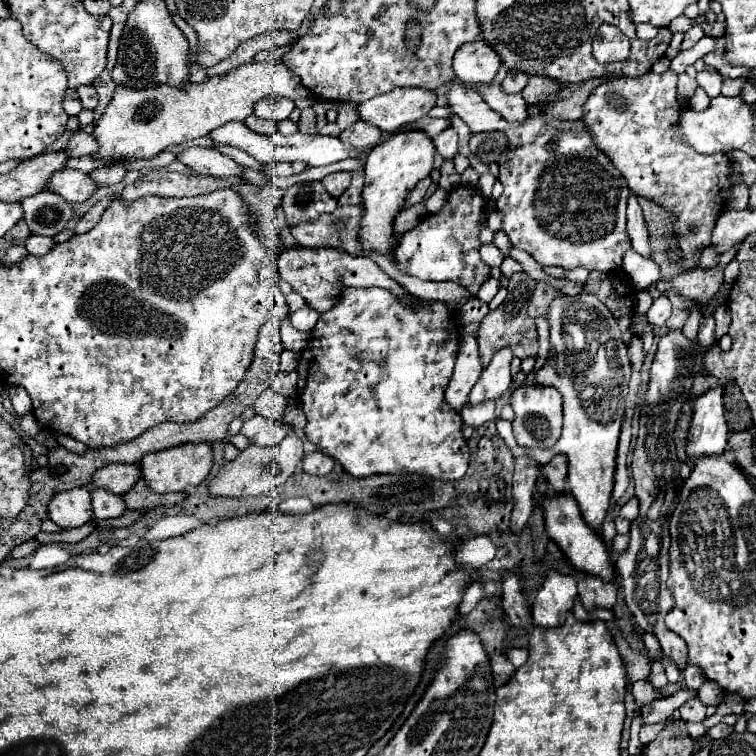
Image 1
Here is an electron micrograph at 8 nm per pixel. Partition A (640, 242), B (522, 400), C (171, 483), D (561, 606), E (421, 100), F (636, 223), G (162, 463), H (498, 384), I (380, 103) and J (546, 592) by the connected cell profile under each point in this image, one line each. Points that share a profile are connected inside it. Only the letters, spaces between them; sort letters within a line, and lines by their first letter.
A F
B
C G
D J
E I
H

